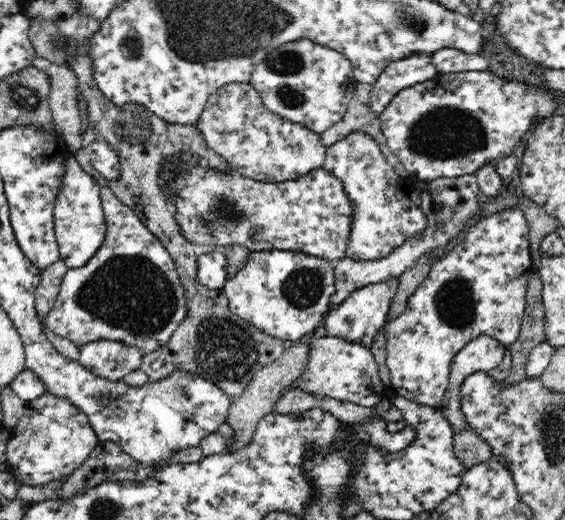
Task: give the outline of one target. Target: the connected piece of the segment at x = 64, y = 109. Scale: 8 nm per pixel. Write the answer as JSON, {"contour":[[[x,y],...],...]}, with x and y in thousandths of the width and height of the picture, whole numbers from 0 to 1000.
{"contour":[[[64,108],[57,127],[73,133],[88,154],[87,208],[99,240],[99,256],[117,285],[135,292],[147,285],[145,229],[136,196],[138,154],[127,125],[96,125],[76,110]]]}

